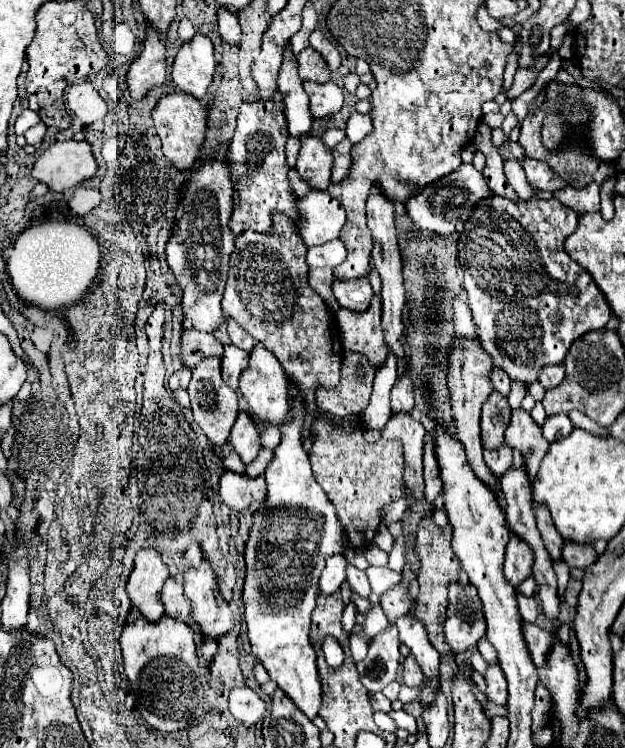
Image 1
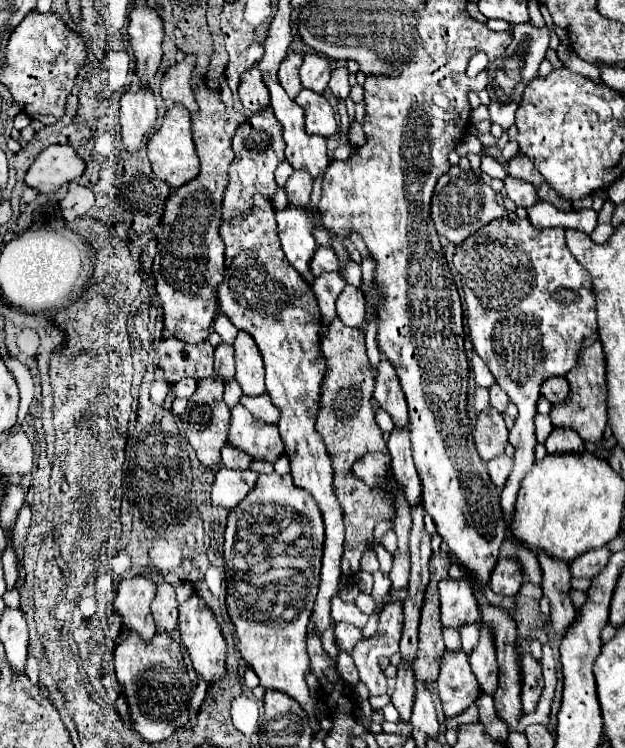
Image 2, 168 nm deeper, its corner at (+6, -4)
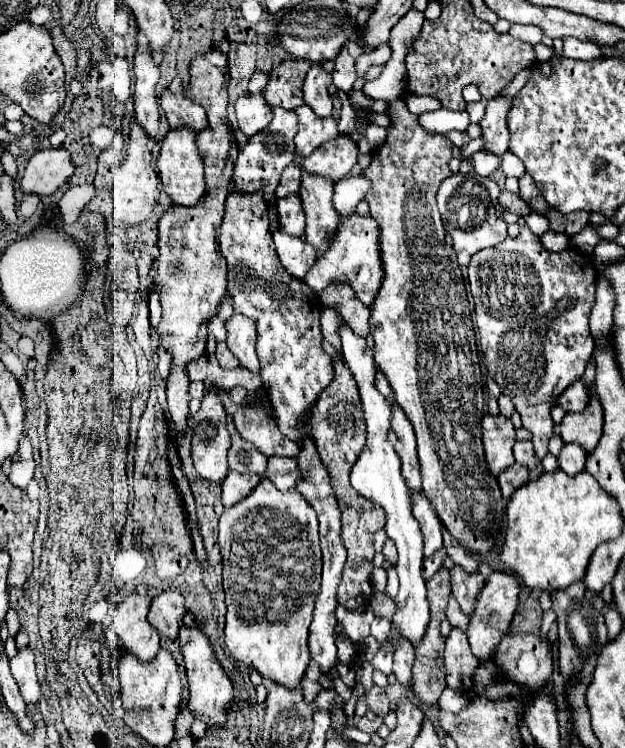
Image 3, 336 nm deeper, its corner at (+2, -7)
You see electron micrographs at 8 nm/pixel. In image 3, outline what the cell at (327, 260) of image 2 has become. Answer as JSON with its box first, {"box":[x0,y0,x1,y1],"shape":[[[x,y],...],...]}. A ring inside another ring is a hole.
{"box":[305,211,383,307],"shape":[[[357,211],[347,215],[347,217],[339,217],[339,229],[337,229],[337,237],[333,241],[333,245],[329,247],[329,251],[325,251],[325,255],[321,255],[315,265],[311,267],[311,271],[305,275],[305,283],[309,287],[313,287],[313,291],[319,295],[333,279],[339,279],[343,283],[351,283],[351,289],[357,293],[357,297],[371,307],[377,291],[383,283],[383,267],[381,267],[381,247],[379,247],[379,237],[381,231],[377,227],[377,221],[371,215],[359,215]]]}

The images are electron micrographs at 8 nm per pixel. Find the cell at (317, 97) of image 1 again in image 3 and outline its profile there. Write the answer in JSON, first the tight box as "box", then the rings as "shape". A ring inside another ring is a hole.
{"box":[295,105,339,157],"shape":[[[307,105],[297,107],[295,113],[299,115],[299,133],[295,135],[295,147],[301,157],[309,157],[325,141],[331,141],[339,135],[333,117],[317,117],[313,111],[309,111]]]}

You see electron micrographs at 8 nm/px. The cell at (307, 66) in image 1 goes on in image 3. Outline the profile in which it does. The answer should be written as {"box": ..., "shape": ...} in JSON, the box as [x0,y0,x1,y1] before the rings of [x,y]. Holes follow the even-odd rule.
{"box":[263,59,311,109],"shape":[[[301,59],[281,61],[279,67],[269,73],[269,81],[263,89],[269,107],[295,109],[303,105],[303,79],[311,65],[311,61]]]}

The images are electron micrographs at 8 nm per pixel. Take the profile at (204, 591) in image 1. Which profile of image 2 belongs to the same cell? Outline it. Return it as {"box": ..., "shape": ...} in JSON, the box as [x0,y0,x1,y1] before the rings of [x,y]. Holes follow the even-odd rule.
{"box":[179,592,227,684],"shape":[[[197,592],[189,596],[187,602],[179,606],[179,632],[181,640],[187,646],[187,652],[191,656],[193,668],[207,680],[209,684],[217,682],[225,674],[225,658],[227,658],[227,648],[225,648],[225,636],[217,624],[217,618],[211,608],[203,608],[203,600],[199,598]]]}

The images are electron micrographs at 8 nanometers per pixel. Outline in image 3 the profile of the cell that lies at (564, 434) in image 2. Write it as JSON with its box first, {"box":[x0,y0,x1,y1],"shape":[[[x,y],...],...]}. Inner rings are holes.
{"box":[559,443,587,477],"shape":[[[569,443],[563,447],[563,451],[559,455],[559,467],[569,477],[573,477],[585,469],[585,459],[587,459],[587,453],[581,447],[577,447],[575,443]]]}

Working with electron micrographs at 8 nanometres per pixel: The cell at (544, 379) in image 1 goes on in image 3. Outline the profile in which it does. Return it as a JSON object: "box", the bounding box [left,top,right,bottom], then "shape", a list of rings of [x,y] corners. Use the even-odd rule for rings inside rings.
{"box":[557,381,591,413],"shape":[[[577,381],[563,391],[557,405],[561,405],[567,413],[579,413],[587,407],[589,399],[591,399],[591,391],[587,389],[587,385],[583,381]]]}

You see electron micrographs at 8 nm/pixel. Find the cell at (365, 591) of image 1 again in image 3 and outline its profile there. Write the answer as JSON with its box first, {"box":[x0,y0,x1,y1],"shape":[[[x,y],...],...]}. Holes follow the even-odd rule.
{"box":[371,619,391,643],"shape":[[[375,619],[371,625],[371,635],[379,643],[383,643],[389,637],[389,631],[391,631],[391,621],[387,621],[387,619]]]}

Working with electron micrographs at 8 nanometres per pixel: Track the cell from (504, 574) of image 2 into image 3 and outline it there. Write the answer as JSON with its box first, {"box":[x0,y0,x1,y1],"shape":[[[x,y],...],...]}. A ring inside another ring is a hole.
{"box":[467,571,519,663],"shape":[[[493,571],[487,577],[485,587],[481,589],[481,593],[477,597],[477,605],[475,605],[473,613],[469,615],[471,621],[469,621],[467,637],[469,637],[471,649],[477,655],[479,663],[485,663],[485,661],[493,659],[501,637],[505,637],[509,633],[509,625],[511,625],[511,619],[513,619],[513,613],[515,613],[517,605],[519,605],[519,581],[517,581],[517,577],[509,575],[509,573]]]}

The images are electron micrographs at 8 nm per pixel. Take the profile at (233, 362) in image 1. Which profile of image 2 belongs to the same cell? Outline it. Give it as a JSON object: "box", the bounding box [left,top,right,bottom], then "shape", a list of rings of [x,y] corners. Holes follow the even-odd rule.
{"box":[215,342,235,382],"shape":[[[221,342],[215,348],[215,372],[219,378],[225,382],[235,376],[235,356],[233,356],[233,346]]]}

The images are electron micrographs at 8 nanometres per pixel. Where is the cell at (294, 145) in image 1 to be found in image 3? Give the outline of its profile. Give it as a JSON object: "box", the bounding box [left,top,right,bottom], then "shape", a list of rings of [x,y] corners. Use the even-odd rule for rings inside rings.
{"box":[275,163,301,199],"shape":[[[291,163],[281,175],[281,181],[275,189],[275,199],[283,199],[291,193],[297,193],[299,187],[301,187],[301,167],[297,163]]]}

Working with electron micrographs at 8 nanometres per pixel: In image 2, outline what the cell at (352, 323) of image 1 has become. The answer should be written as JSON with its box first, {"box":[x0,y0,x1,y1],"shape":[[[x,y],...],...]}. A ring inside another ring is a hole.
{"box":[317,318,393,578],"shape":[[[339,318],[329,324],[325,338],[321,338],[321,350],[327,358],[327,376],[321,392],[321,410],[317,418],[317,432],[321,434],[327,452],[333,462],[333,488],[343,510],[345,522],[345,546],[341,558],[341,572],[345,578],[353,578],[359,572],[361,554],[373,544],[373,528],[379,520],[393,518],[393,504],[385,496],[377,496],[363,480],[353,476],[353,464],[365,452],[387,452],[381,428],[375,424],[375,412],[371,406],[373,384],[377,384],[377,370],[369,364],[365,348],[365,332],[361,328],[349,328]]]}

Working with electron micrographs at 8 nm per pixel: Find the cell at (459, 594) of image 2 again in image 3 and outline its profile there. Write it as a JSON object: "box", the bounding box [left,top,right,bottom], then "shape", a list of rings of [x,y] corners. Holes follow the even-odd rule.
{"box":[451,565,485,613],"shape":[[[453,565],[451,567],[451,591],[457,599],[457,603],[461,605],[463,613],[471,613],[475,603],[477,603],[477,595],[483,587],[485,579],[481,573],[467,573],[463,567]]]}

